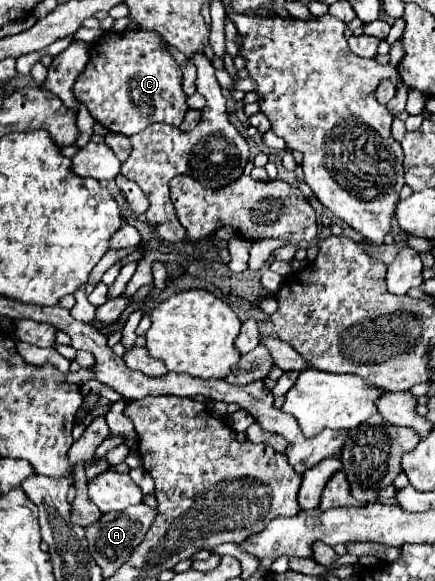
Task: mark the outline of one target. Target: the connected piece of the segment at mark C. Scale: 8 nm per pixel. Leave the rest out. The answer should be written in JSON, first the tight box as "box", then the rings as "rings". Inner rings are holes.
{"box":[74,31,188,135],"rings":[[[122,31],[102,35],[90,53],[86,69],[74,83],[74,95],[86,103],[90,115],[108,131],[136,135],[152,123],[178,127],[188,111],[180,83],[180,69],[154,31]]]}

